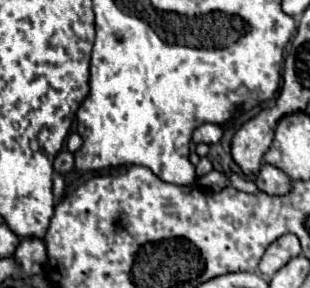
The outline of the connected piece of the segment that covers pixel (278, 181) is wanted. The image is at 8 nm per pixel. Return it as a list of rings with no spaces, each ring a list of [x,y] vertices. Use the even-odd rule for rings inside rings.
[[[267,163],[261,167],[255,183],[267,195],[287,195],[293,189],[291,179],[281,169]]]

